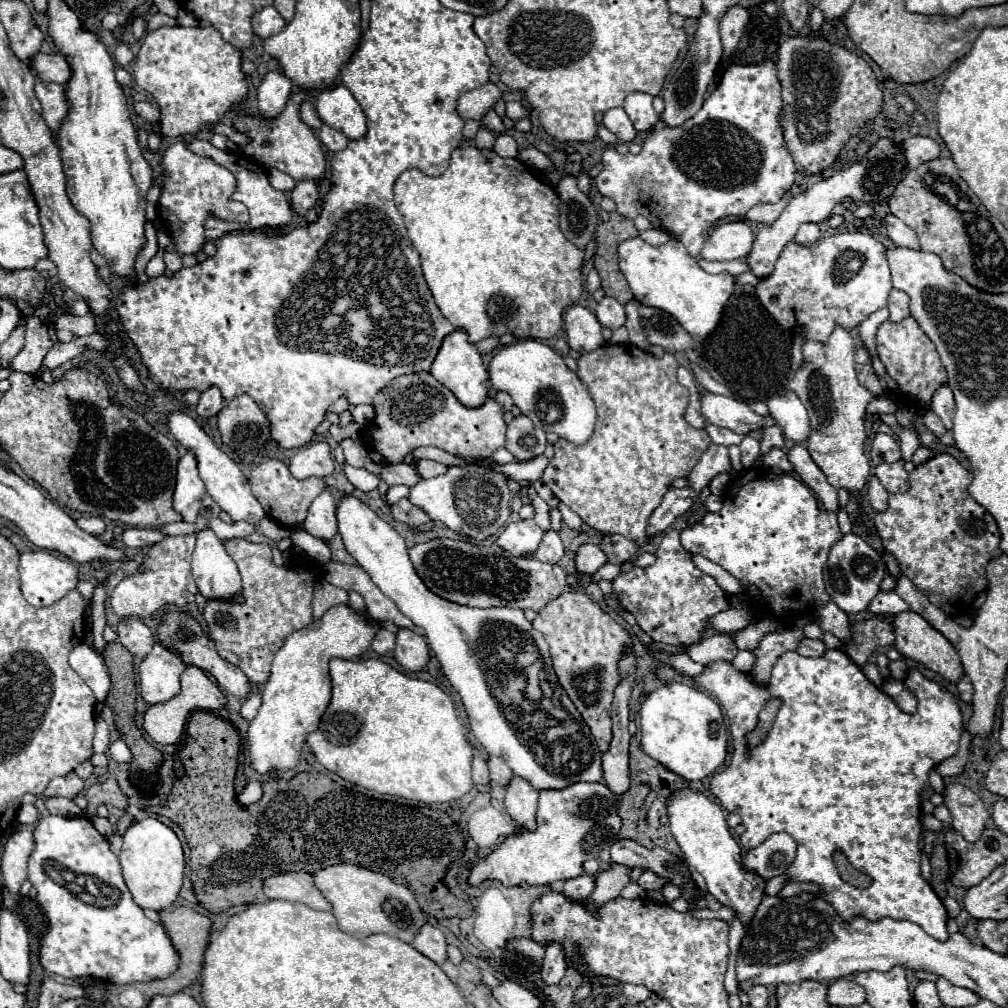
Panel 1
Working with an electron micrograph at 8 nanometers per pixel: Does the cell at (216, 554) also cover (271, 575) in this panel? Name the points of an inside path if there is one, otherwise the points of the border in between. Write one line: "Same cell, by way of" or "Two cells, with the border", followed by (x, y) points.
Two cells, with the border (207, 601), (213, 599), (236, 599), (239, 601), (241, 597), (241, 576), (239, 575), (235, 560), (226, 550), (225, 541)

